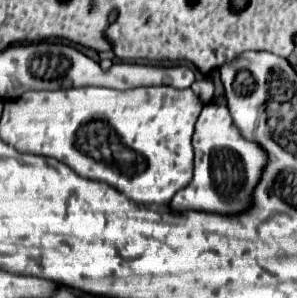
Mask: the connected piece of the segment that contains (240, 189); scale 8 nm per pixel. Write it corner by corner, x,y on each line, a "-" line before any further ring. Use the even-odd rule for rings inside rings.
206,103
192,135
194,147
194,177
190,187
180,189
170,205
174,211
218,211
218,213
238,213
250,205
250,193
260,179
266,163
266,153
256,145
246,141
234,127
226,105

